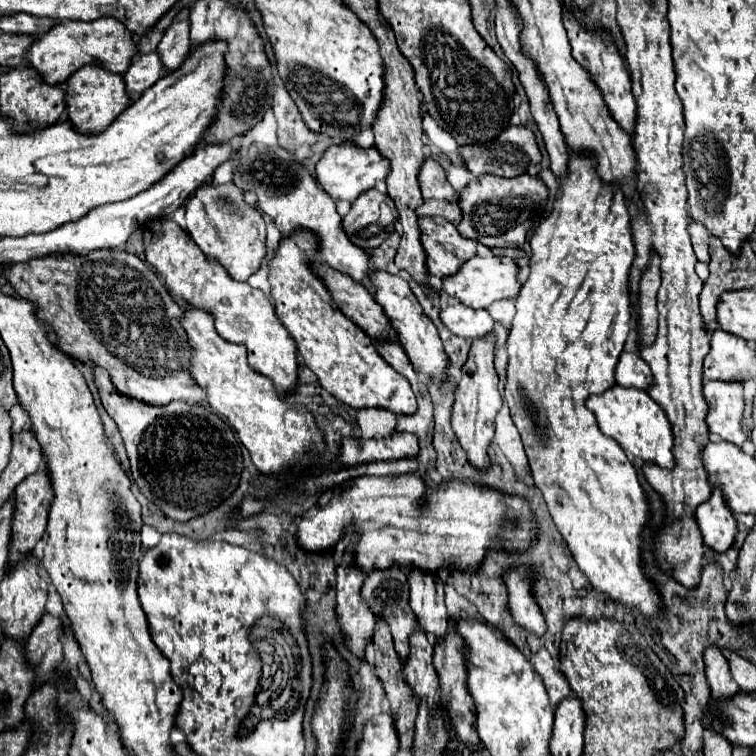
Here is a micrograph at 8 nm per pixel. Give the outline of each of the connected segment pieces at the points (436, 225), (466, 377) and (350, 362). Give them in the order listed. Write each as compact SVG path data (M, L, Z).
M419 217L419 227L429 273L439 279L455 275L465 261L477 255L479 243L463 237L457 227L443 217Z
M493 335L473 341L469 359L463 365L463 379L459 381L455 389L455 403L453 403L453 415L451 415L453 431L463 451L467 453L469 463L479 471L487 471L491 467L487 449L495 435L495 415L499 413L503 405L499 389L497 389L497 371L493 367L493 347L495 347L493 343L495 343Z
M295 229L279 241L269 261L269 283L277 317L293 337L303 363L317 375L323 389L353 409L385 407L393 413L415 413L417 403L407 379L391 369L375 349L373 339L339 311L327 285L311 269L311 261L319 251L321 241L313 231Z

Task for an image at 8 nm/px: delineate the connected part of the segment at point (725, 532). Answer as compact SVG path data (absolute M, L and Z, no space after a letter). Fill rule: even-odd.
M719 485L711 491L711 497L697 507L695 519L705 543L715 551L727 551L735 541L737 525Z

